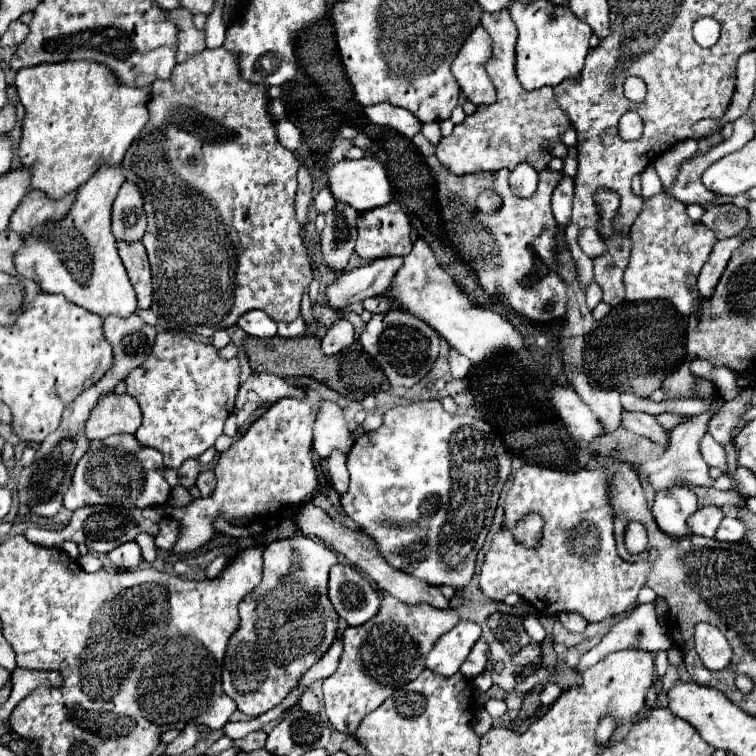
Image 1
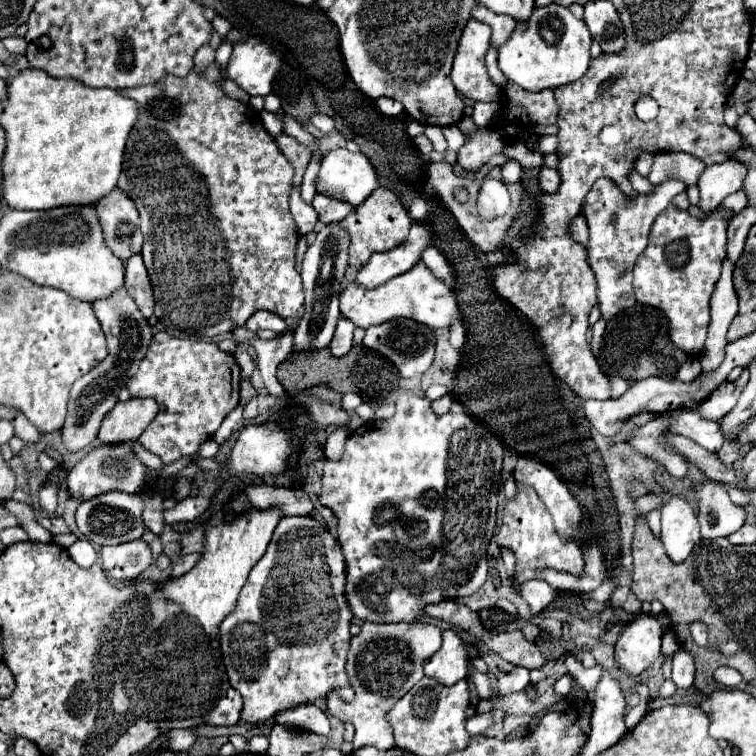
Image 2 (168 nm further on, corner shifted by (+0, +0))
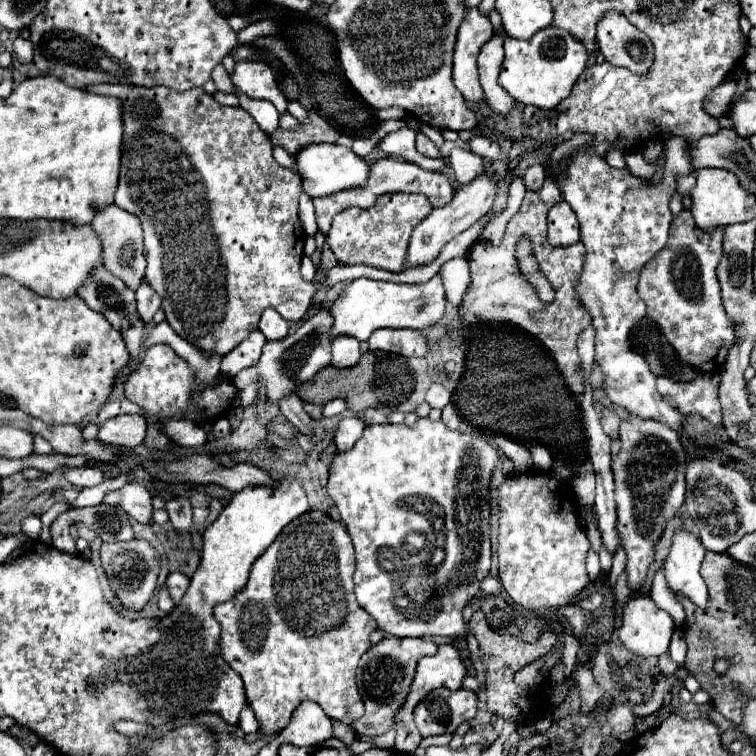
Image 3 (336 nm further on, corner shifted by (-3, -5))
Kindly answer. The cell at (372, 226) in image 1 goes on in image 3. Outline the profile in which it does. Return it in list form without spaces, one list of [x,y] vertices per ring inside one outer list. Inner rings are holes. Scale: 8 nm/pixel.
[[[420,194],[382,196],[380,202],[376,202],[368,210],[346,208],[344,212],[336,214],[332,228],[326,234],[326,242],[336,254],[340,264],[364,264],[390,272],[400,272],[406,258],[410,234],[414,226],[422,222],[430,212],[432,206],[426,196]]]

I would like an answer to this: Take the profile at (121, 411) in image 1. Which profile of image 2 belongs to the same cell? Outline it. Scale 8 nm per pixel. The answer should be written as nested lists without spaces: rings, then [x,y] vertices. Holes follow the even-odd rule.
[[[129,399],[117,403],[103,419],[99,439],[105,443],[137,441],[145,427],[155,419],[157,403],[153,399]]]

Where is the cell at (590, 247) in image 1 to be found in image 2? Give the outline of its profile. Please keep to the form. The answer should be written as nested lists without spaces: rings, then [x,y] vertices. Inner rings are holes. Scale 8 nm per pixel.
[[[581,213],[575,215],[575,217],[569,221],[569,235],[571,235],[577,243],[581,243],[581,245],[587,243],[587,239],[589,239],[587,221],[585,221],[585,217],[583,217]]]

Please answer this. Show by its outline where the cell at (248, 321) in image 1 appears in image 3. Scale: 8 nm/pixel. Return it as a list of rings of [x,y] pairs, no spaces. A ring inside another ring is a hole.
[[[268,308],[258,322],[258,330],[266,336],[266,340],[282,340],[288,336],[288,322],[276,310]]]

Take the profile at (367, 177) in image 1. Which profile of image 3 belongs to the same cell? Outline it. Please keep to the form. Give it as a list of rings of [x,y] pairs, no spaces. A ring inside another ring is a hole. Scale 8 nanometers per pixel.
[[[310,144],[304,150],[300,150],[300,154],[294,160],[304,176],[302,188],[310,198],[322,198],[344,190],[364,188],[370,174],[370,166],[360,156],[356,156],[350,148],[336,144]]]

